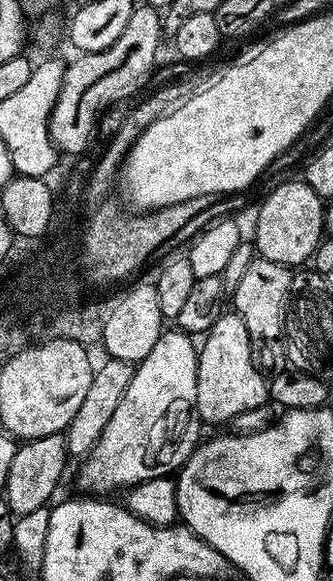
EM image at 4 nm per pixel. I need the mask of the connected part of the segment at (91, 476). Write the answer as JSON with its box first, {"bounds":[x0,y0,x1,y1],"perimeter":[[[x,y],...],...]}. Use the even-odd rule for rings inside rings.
{"bounds":[77,329,203,497],"perimeter":[[[180,329],[162,330],[159,341],[155,341],[155,349],[147,353],[147,357],[136,364],[131,385],[127,385],[127,393],[123,401],[119,401],[119,409],[107,421],[107,429],[99,437],[99,441],[84,456],[81,472],[77,479],[81,482],[82,492],[101,497],[104,491],[117,491],[134,487],[136,483],[145,483],[149,479],[163,479],[180,471],[187,462],[198,443],[202,442],[203,424],[197,414],[197,353],[198,344]]]}

